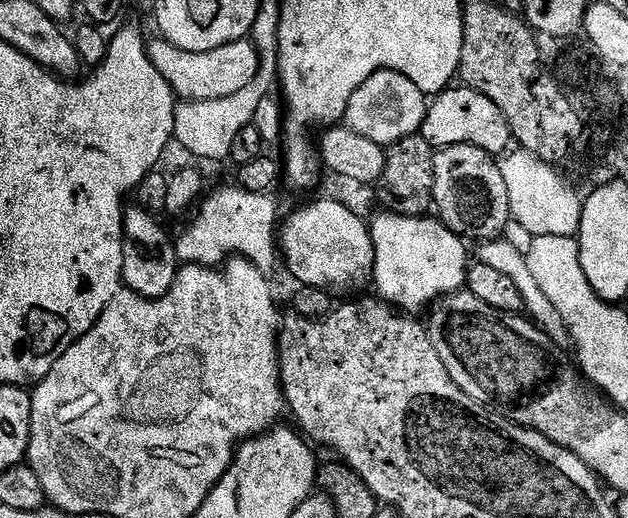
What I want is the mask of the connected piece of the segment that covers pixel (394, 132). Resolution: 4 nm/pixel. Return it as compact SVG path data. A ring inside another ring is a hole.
M376 70L351 96L349 107L343 119L344 125L354 130L359 136L374 141L375 144L388 148L409 135L420 131L425 119L427 95L407 76L394 70Z

